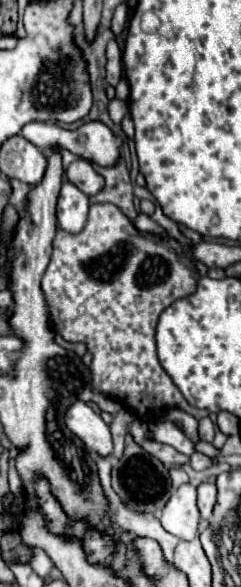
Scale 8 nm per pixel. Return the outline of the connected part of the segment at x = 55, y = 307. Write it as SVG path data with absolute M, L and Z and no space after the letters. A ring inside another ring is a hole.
M112 203L90 205L90 215L82 233L72 235L62 229L56 231L54 251L50 265L42 277L42 291L48 303L48 315L58 335L66 341L82 341L88 351L94 353L94 389L112 399L122 401L140 421L154 421L164 409L182 409L196 419L208 415L182 397L168 373L162 369L156 357L156 323L166 307L174 301L188 297L196 291L198 271L192 259L192 247L176 241L174 237L158 237L152 233L140 233L132 221Z

